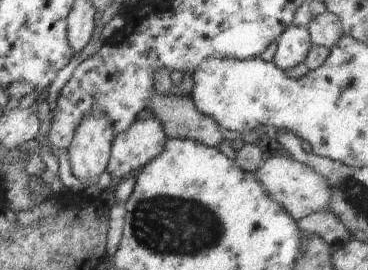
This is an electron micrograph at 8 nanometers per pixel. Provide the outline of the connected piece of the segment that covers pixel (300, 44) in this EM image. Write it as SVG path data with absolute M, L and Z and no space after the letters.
M294 25L286 28L276 43L277 50L273 62L283 70L305 63L313 44L307 28Z

